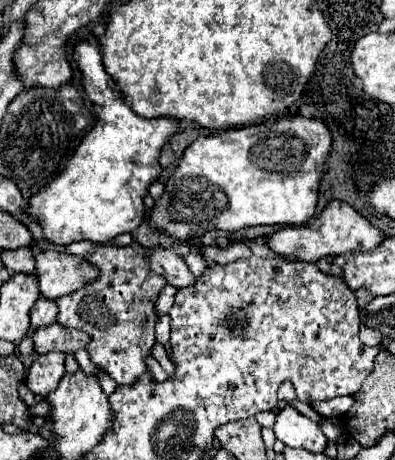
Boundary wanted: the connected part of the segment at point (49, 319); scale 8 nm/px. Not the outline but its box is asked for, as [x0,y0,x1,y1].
[31,298,57,328]

